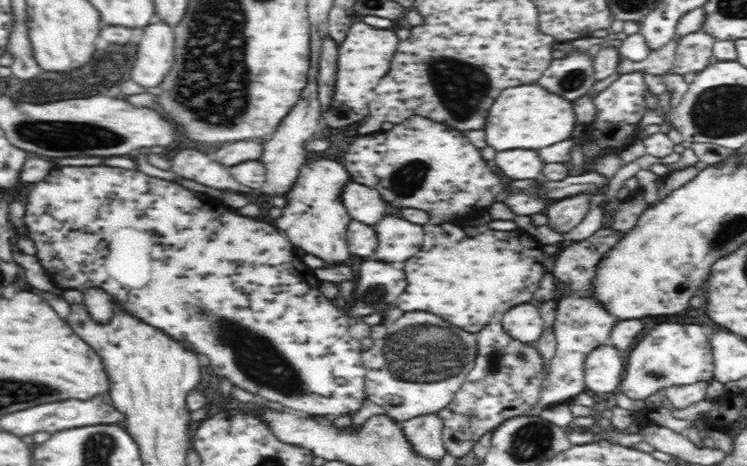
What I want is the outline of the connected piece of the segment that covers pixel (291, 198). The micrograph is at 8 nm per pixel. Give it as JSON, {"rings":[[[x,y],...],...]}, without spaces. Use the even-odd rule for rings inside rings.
{"rings":[[[316,159],[316,162],[302,166],[296,177],[296,184],[292,184],[292,190],[286,194],[282,214],[274,220],[274,224],[286,232],[286,236],[296,248],[318,256],[320,260],[324,260],[326,266],[344,265],[352,256],[345,234],[353,218],[341,200],[343,189],[350,182],[345,166],[334,160]]]}

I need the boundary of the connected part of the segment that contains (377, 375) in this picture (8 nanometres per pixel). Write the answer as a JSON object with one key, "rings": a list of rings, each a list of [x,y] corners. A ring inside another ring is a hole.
{"rings":[[[379,338],[378,346],[374,346],[374,350],[361,353],[361,362],[364,363],[365,368],[365,394],[368,395],[370,402],[382,406],[385,414],[398,422],[437,413],[451,404],[456,392],[462,388],[462,376],[460,376],[460,380],[456,380],[458,376],[454,376],[454,378],[440,380],[440,382],[404,382],[404,380],[398,380],[394,376],[394,372],[388,368],[388,362],[386,362],[382,348],[384,348],[384,339]]]}

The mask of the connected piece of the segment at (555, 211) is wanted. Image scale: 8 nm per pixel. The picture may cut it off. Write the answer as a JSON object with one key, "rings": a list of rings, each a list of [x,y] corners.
{"rings":[[[580,192],[580,194],[552,202],[544,211],[547,216],[547,224],[560,234],[572,230],[592,210],[594,194],[596,193]]]}

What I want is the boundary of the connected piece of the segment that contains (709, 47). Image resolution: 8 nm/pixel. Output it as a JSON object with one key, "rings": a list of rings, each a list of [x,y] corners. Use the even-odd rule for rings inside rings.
{"rings":[[[694,32],[686,35],[676,48],[676,60],[669,74],[688,74],[704,70],[710,64],[710,56],[713,54],[713,46],[717,41],[705,32]]]}

